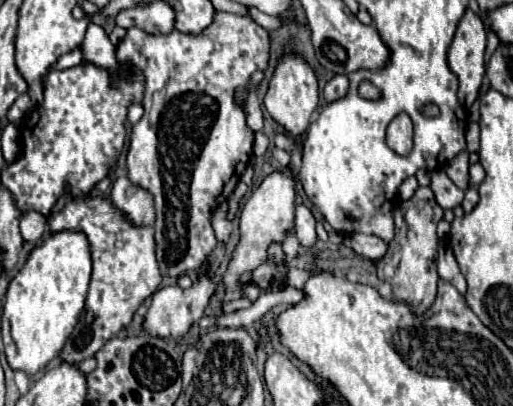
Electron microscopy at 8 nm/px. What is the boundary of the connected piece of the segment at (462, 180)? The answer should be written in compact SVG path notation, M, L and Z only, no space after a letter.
M461 152L459 156L455 156L455 160L451 160L447 164L447 176L451 178L451 182L463 190L469 188L469 152Z

